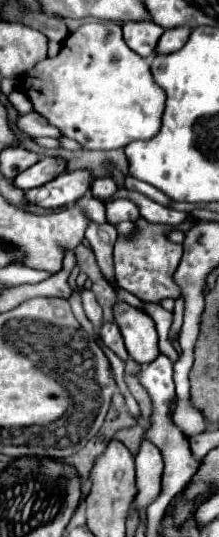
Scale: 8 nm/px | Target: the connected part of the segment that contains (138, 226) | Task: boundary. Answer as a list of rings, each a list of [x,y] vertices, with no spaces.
[[[139,217],[135,221],[135,229],[129,237],[117,237],[115,243],[115,273],[117,283],[137,295],[145,303],[161,303],[163,299],[177,299],[181,295],[181,289],[173,281],[173,273],[181,261],[183,245],[171,243],[167,237],[171,231],[189,231],[193,227],[193,221],[183,221],[179,225],[163,225],[163,223],[149,223],[147,219]]]

